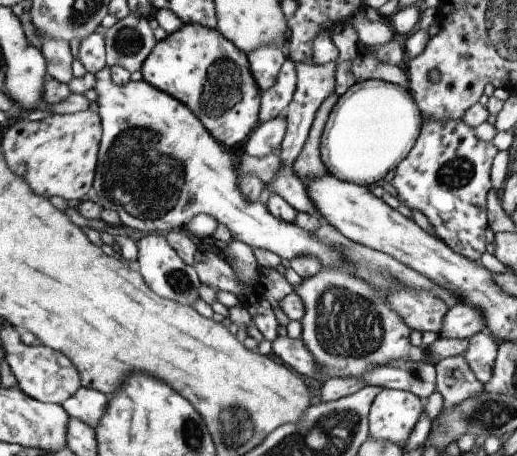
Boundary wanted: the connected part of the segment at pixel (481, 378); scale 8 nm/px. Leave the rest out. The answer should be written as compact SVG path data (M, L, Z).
M478 331L468 339L461 355L479 383L486 383L490 379L497 349L496 341L493 341L487 331Z

